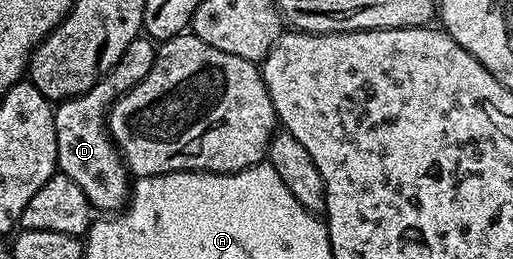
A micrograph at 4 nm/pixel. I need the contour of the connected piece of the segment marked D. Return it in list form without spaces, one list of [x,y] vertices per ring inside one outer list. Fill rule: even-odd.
[[[147,38],[129,42],[125,54],[121,54],[119,61],[94,86],[85,90],[85,94],[58,101],[54,105],[58,171],[64,176],[73,178],[73,182],[77,182],[77,186],[81,186],[81,191],[91,203],[92,209],[99,211],[100,208],[100,213],[103,214],[114,214],[120,211],[126,205],[133,187],[133,180],[128,173],[127,165],[123,163],[123,158],[120,156],[118,148],[115,147],[115,141],[107,131],[107,113],[111,111],[111,105],[115,101],[120,100],[133,85],[139,84],[141,78],[145,78],[145,74],[149,74],[149,70],[153,66],[155,50],[156,45]]]

